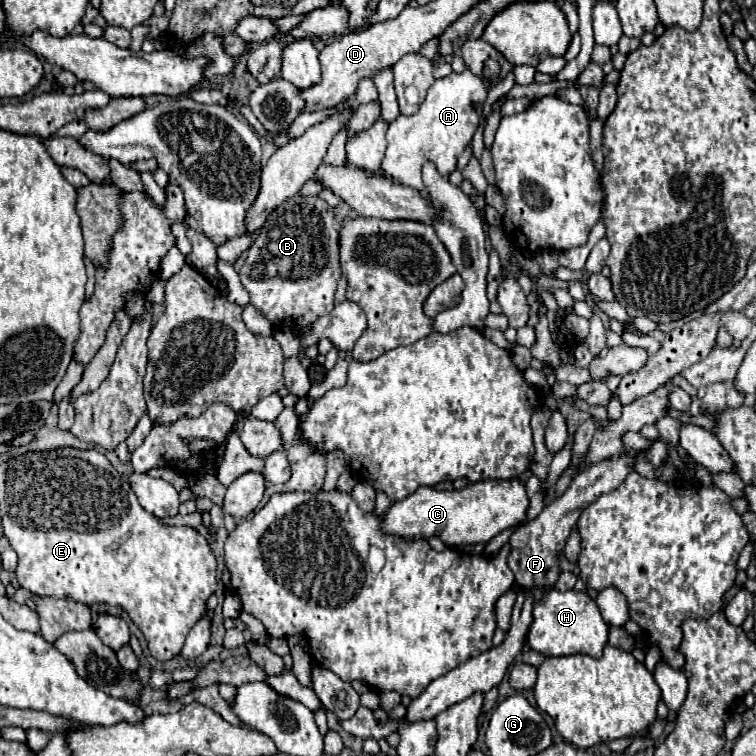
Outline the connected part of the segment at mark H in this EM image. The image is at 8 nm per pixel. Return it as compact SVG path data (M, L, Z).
M552 588L532 608L532 624L526 636L524 648L536 650L542 656L570 656L570 654L588 654L594 658L602 656L602 648L608 640L608 624L602 620L596 602L576 590L560 592Z

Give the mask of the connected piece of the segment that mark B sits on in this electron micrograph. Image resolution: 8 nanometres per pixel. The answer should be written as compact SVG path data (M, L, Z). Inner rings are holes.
M292 196L282 202L262 226L258 238L246 252L244 266L240 268L240 282L250 292L250 302L260 310L276 328L290 328L300 334L318 316L326 316L334 308L334 292L340 278L338 262L338 228L332 208L320 196Z

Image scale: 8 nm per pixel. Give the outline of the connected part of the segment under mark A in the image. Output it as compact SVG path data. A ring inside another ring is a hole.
M468 68L462 74L450 74L448 78L436 80L430 86L426 100L424 104L420 104L420 110L416 114L400 114L394 122L390 122L386 132L386 156L382 160L380 172L374 174L426 194L422 182L422 166L426 162L432 162L444 178L448 178L456 170L458 156L472 142L472 136L478 128L478 118L482 114L486 94L488 88L484 80L474 76Z

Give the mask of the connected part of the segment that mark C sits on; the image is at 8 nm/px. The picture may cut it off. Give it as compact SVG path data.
M480 480L462 490L440 492L430 486L420 486L412 496L394 502L382 520L386 534L402 538L430 538L438 536L448 548L462 548L468 544L488 544L496 534L516 528L526 522L528 512L526 484L512 480Z

